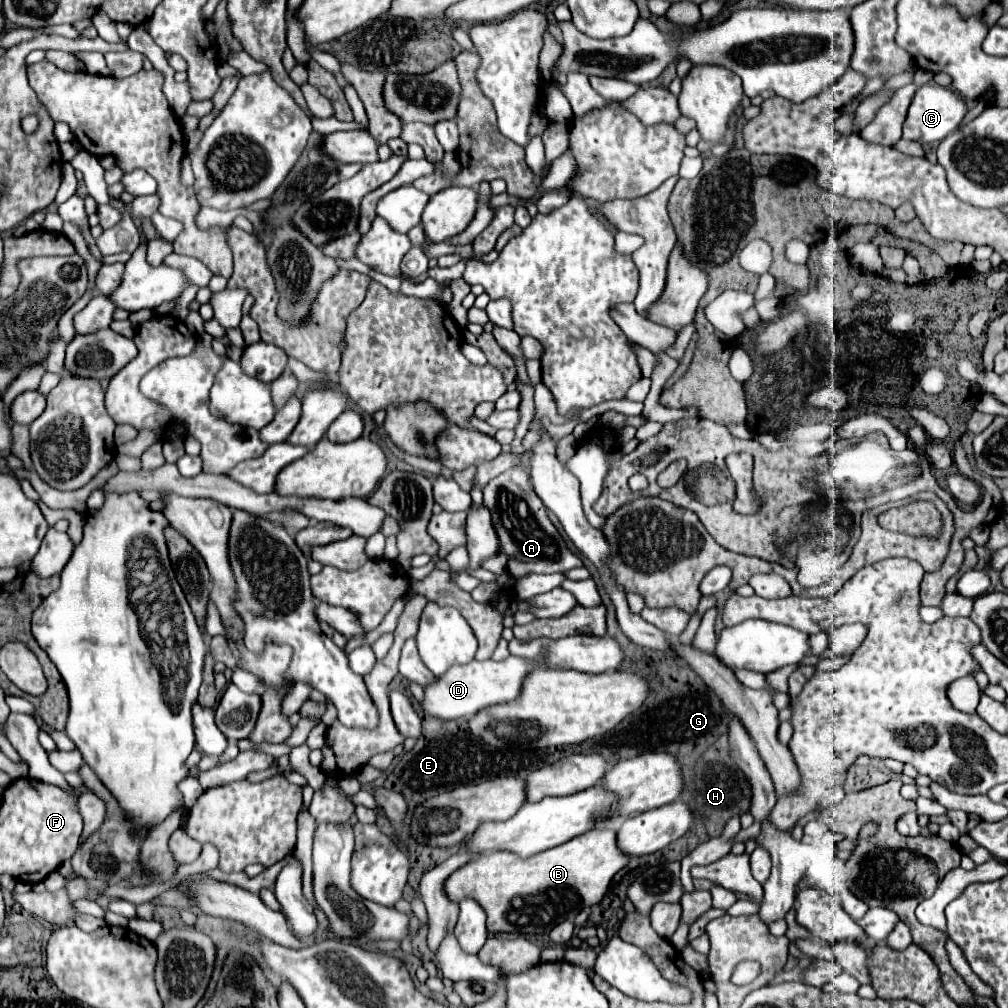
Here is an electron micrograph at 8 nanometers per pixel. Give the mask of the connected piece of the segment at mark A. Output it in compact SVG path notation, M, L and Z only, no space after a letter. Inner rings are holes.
M519 466L499 474L487 484L487 488L483 490L483 506L491 512L493 528L499 536L501 550L509 556L507 568L515 578L527 576L531 572L551 574L583 566L583 562L565 546L563 538L551 524L547 510L543 508L543 502L533 492L527 474Z

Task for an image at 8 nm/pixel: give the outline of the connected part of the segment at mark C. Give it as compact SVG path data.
M921 86L915 92L913 102L909 106L909 112L907 112L907 118L905 118L905 124L903 124L903 138L919 142L919 144L941 142L945 136L949 136L951 132L957 130L961 118L965 116L965 110L967 110L965 102L951 88L943 88L943 86Z

